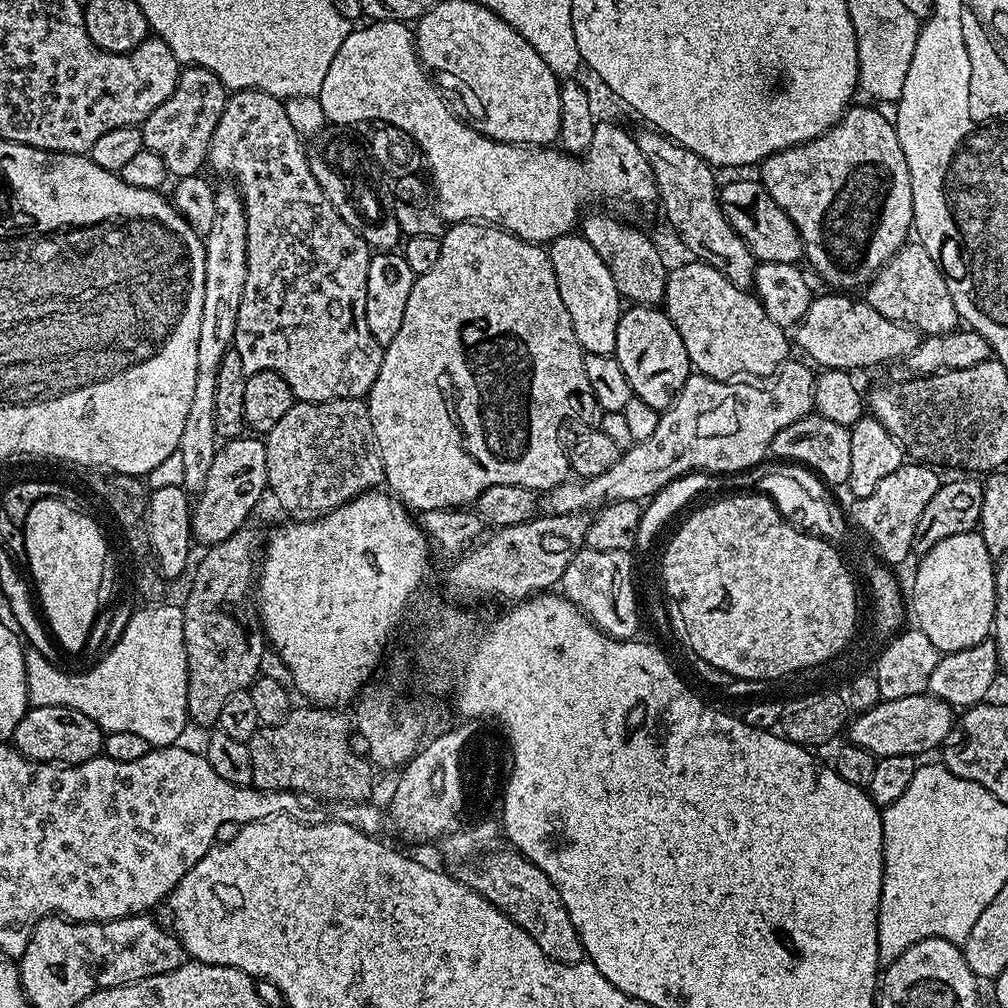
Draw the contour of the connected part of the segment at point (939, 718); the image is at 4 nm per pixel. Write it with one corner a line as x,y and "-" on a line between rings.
931,694
910,698
881,700
870,710
859,713
847,725
846,736
851,743
870,750
877,758
881,756
923,757
923,752
932,752
941,747
954,731
954,709

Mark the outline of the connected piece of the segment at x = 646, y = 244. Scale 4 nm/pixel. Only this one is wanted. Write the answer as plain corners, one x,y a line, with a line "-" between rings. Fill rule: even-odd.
592,212
579,221
578,228
587,244
594,246
606,262
614,278
614,286
625,301
636,306
656,306
664,299
669,269
663,265
660,249
655,246
651,235
639,232
604,212

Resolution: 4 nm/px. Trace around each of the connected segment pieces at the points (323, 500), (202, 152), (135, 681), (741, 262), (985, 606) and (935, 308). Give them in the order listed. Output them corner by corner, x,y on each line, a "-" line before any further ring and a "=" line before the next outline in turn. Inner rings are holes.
361,397
326,403
294,402
264,441
269,491
290,512
321,516
385,481
373,422
=
188,66
181,71
174,94
144,119
144,148
158,154
173,177
195,176
205,167
218,118
226,106
229,89
210,70
=
156,602
153,604
156,604
153,606
153,608
140,608
137,610
136,613
133,614
132,617
129,618
128,620
128,625
125,626
124,628
124,633
121,634
120,637
117,638
116,640
116,645
113,646
112,649
109,650
108,653
105,654
104,657
101,658
100,661
97,662
96,665
93,666
92,669
89,670
89,672
63,672
62,669
60,668
55,668
54,665
51,664
50,661
47,660
46,657
43,656
42,653
40,652
32,652
32,650
25,651
24,654
24,661
26,662
26,686
28,687
28,702
31,707
37,708
38,706
62,706
64,708
73,708
74,710
78,710
82,714
86,714
86,718
90,718
93,722
96,723
96,725
99,728
103,728
105,733
110,733
110,732
125,732
126,734
139,734
141,738
146,738
146,742
151,746
153,749
157,748
167,748
169,746
175,745
177,743
176,740
179,738
180,735
183,734
184,732
184,727
189,727
190,721
188,719
188,703
186,702
186,694
188,693
188,663
186,662
186,646
184,645
184,610
183,607
179,603
176,604
158,604
162,602
=
652,128
642,130
634,139
650,165
651,172
655,174
657,197
659,203
662,202
667,225
692,250
697,261
721,272
731,284
743,285
744,280
751,281
755,277
758,261
746,241
730,226
720,208
715,169
700,155
682,147
663,133
=
979,531
942,538
919,560
912,592
910,588
910,612
916,615
918,631
926,634
941,654
966,650
989,639
996,622
996,564
=
906,242
882,265
866,285
866,302
878,314
909,325
925,337
940,336
958,328
956,307
950,298
946,278
936,257
931,256
919,242

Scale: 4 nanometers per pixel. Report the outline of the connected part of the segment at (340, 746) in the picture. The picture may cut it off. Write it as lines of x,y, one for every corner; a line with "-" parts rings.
308,706
312,708
293,707
292,712
282,722
273,728
263,726
258,729
247,746
254,766
251,787
260,788
264,792
294,792
320,802
364,802
372,792
373,769
366,763
365,757
348,741
350,736
350,720
342,713
336,712
332,706

